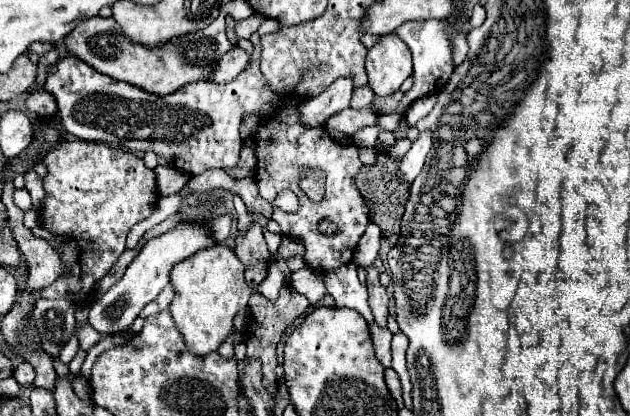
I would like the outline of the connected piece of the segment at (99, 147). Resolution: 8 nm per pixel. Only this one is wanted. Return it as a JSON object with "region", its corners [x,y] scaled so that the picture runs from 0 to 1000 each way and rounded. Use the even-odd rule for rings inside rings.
{"region":[[[94,339],[90,353],[84,353],[71,377],[68,397],[75,401],[75,425],[68,430],[71,450],[71,488],[65,502],[65,536],[87,565],[100,575],[100,589],[94,599],[103,661],[90,671],[81,690],[71,690],[65,700],[65,714],[75,719],[113,719],[113,724],[141,724],[144,704],[151,695],[151,680],[179,642],[186,618],[198,603],[198,570],[205,550],[240,517],[240,507],[249,493],[249,445],[246,445],[246,411],[233,406],[227,397],[227,382],[217,377],[208,363],[192,363],[170,353],[167,344],[144,344],[144,339]]]}

